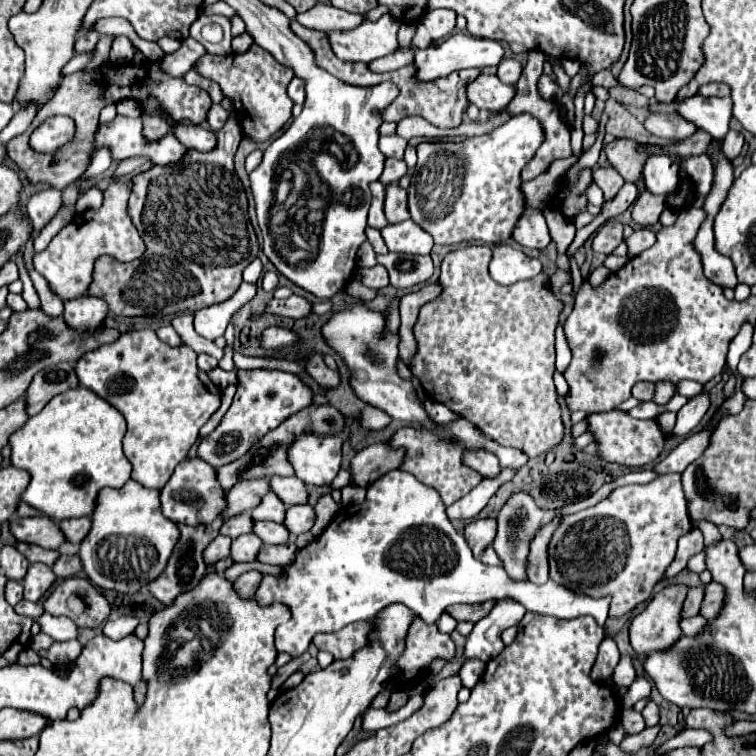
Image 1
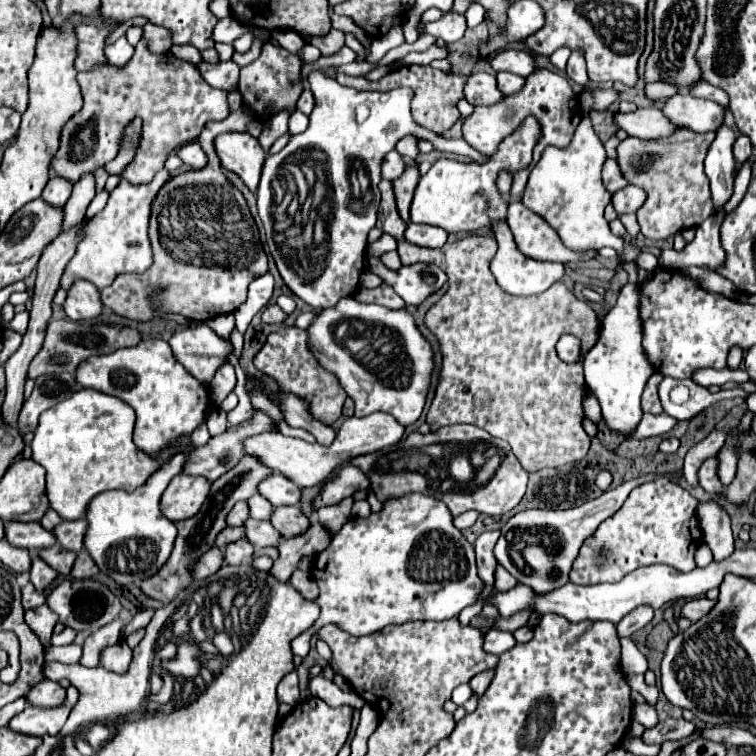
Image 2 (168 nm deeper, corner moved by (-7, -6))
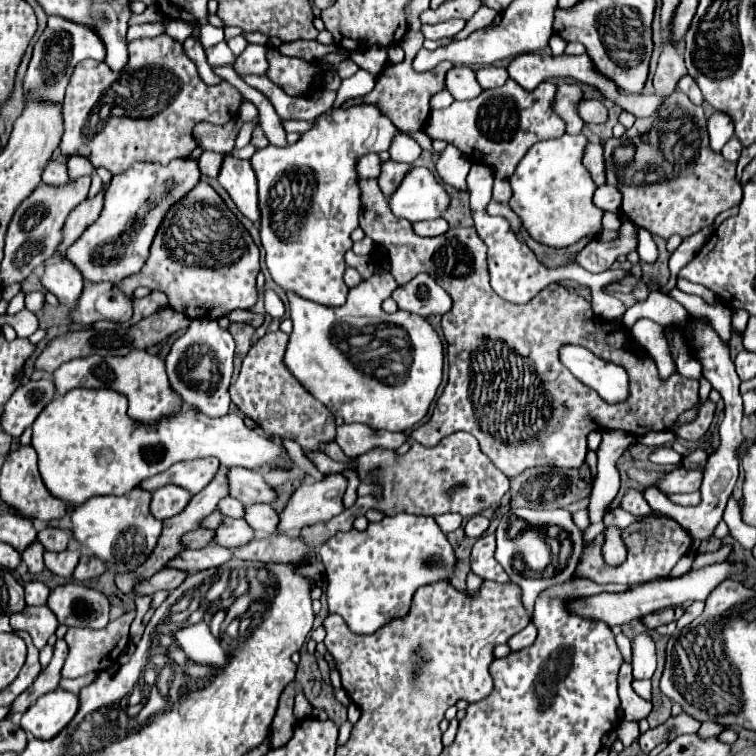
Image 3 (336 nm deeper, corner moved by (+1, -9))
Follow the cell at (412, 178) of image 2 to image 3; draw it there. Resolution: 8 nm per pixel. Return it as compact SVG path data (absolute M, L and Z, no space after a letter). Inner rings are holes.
M382 161L382 167L380 167L380 177L378 177L378 185L382 189L382 193L388 197L402 181L402 177L410 171L410 165L402 165L398 161Z

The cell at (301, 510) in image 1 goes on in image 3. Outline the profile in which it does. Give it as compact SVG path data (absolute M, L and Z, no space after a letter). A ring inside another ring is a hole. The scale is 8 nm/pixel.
M264 503L244 507L244 521L258 533L258 535L272 535L278 525L278 513Z

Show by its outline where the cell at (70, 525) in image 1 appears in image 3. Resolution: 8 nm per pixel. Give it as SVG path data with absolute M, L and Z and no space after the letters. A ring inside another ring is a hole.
M46 527L38 531L38 541L44 545L46 551L64 551L70 537L72 537L72 531L62 531L56 527Z

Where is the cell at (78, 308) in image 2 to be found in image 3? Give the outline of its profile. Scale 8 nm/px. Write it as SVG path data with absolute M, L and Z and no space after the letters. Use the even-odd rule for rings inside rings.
M50 257L44 261L44 273L40 277L44 289L54 293L60 305L74 305L82 293L82 273L66 257Z

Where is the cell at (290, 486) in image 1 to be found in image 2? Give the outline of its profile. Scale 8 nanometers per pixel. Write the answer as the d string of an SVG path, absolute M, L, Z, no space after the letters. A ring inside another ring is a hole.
M272 474L258 486L258 490L274 506L298 506L300 498L302 498L300 488L294 482L290 482L290 478L282 476L282 474Z

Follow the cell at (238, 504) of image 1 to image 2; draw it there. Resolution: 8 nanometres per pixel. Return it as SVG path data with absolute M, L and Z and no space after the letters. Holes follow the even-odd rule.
M242 500L242 502L238 502L238 504L230 510L230 514L228 514L226 522L228 522L228 526L242 526L242 524L248 520L248 516L250 516L248 502L246 502L246 500Z

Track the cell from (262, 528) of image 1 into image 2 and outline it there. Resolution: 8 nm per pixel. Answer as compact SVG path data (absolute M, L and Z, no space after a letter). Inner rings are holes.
M254 518L246 520L246 540L252 542L256 548L266 548L266 546L278 546L282 536L270 522L258 522Z

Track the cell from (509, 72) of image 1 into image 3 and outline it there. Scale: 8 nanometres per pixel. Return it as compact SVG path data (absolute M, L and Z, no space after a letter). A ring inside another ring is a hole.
M494 65L480 67L476 71L476 79L478 79L478 83L480 83L482 89L492 89L492 87L500 87L500 85L506 83L508 71L502 69L502 67L494 67Z

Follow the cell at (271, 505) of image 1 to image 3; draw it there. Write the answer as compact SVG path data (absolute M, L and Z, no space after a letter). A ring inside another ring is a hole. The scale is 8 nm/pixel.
M224 497L220 503L218 503L218 511L224 515L224 517L242 517L242 503L240 501L234 501L232 497Z

